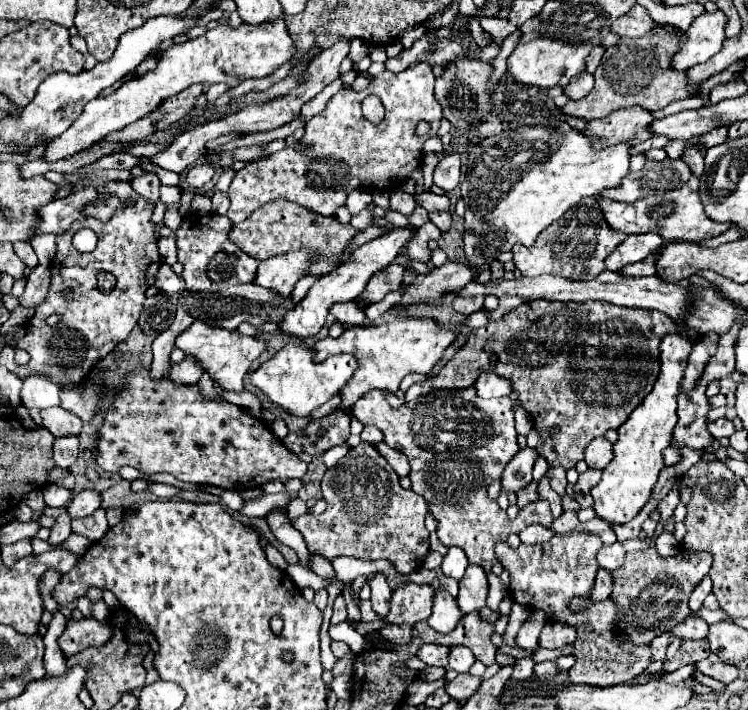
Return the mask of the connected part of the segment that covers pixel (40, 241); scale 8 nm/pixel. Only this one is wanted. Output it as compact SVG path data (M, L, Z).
M44 234L35 236L31 245L38 257L39 264L50 264L56 253L56 235Z

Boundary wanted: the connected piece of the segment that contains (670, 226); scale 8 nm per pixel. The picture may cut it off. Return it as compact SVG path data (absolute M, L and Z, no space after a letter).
M695 175L689 177L689 181L673 191L667 191L665 195L653 195L645 199L637 199L635 203L617 203L611 199L599 199L599 205L605 213L605 221L613 225L613 229L623 233L647 233L647 231L659 231L659 235L665 241L681 239L697 243L701 239L711 239L721 235L731 227L731 223L719 223L705 215L705 207L699 197L699 179Z

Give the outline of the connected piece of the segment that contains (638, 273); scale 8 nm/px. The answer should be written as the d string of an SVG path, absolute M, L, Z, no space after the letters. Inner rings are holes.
M659 251L651 253L645 261L639 261L639 263L635 263L635 265L623 267L619 273L621 273L623 277L647 277L647 275L657 275L657 265L655 265L657 257L659 257Z

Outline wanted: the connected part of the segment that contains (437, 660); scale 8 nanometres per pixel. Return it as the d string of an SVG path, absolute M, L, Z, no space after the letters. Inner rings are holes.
M423 645L419 649L419 659L427 665L445 667L447 657L449 657L449 647L445 647L445 645Z

